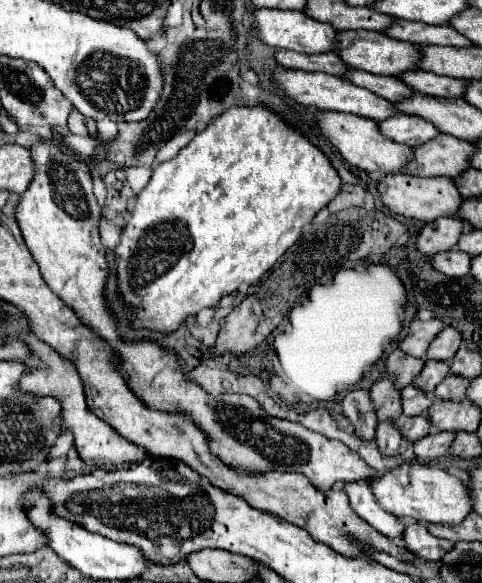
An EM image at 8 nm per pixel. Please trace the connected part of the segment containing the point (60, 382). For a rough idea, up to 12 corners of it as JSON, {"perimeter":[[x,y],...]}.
{"perimeter":[[25,335],[37,363],[19,391],[61,403],[59,427],[85,463],[149,457],[89,411],[75,365]]}

